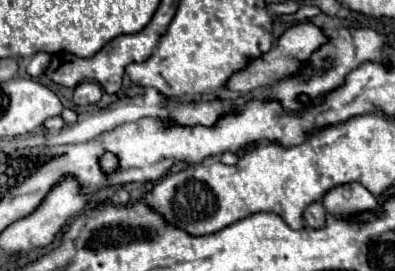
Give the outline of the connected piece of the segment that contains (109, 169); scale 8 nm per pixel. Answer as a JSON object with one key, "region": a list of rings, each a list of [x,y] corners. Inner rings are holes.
{"region":[[[104,153],[104,155],[98,159],[98,165],[100,165],[102,173],[110,175],[110,173],[118,171],[118,157],[114,157],[114,153]]]}

